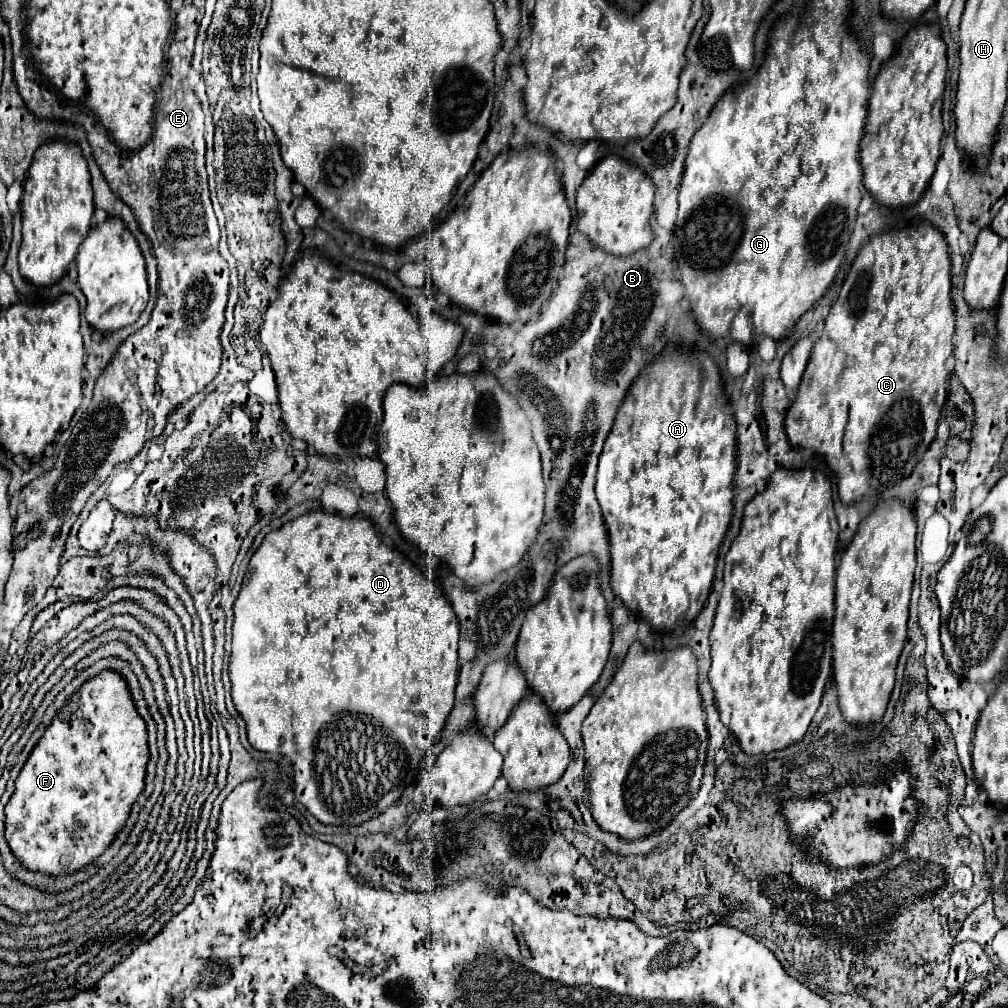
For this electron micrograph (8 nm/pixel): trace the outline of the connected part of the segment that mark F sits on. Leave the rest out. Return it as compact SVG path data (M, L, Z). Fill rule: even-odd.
M112 669L88 679L74 695L68 697L66 705L46 727L24 763L14 783L14 793L4 807L4 835L16 861L26 871L48 877L62 877L88 869L88 865L110 849L116 835L124 829L132 805L144 791L148 761L150 749L146 721L136 711L126 679Z

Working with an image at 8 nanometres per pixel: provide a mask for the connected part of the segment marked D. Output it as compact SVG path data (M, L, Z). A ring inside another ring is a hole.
M322 509L308 511L264 537L260 549L250 559L248 577L244 579L240 595L234 603L230 663L232 697L238 713L246 721L248 741L252 747L280 753L292 761L296 801L302 803L320 823L358 825L398 801L402 791L416 781L416 769L454 707L454 687L458 681L458 629L460 623L456 613L438 585L428 581L410 561L406 561L400 551L388 549L378 537L370 519L362 515L344 517L340 513L326 513Z

